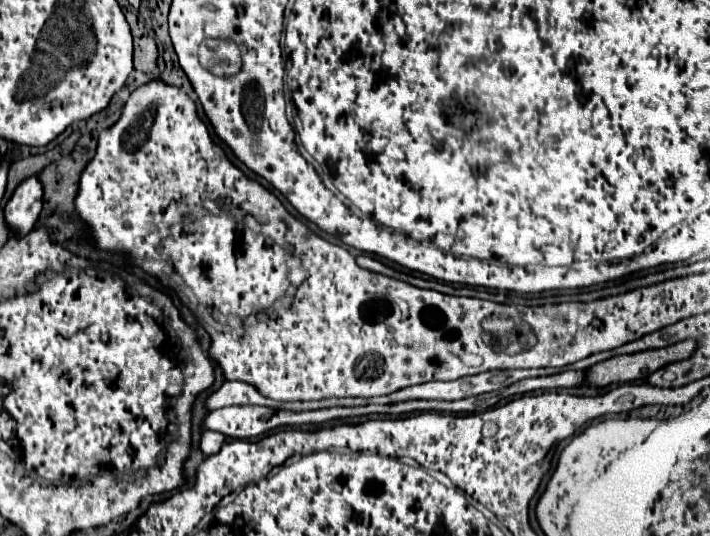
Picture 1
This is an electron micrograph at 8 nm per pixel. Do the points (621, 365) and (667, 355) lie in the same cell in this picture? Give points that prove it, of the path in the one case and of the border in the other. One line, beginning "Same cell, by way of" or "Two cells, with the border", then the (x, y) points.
Same cell, by way of (644, 357)

